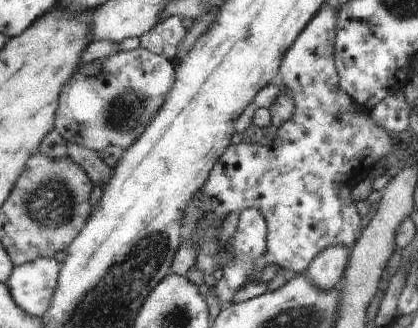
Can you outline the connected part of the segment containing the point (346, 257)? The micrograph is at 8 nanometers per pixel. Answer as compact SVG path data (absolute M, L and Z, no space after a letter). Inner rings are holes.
M329 245L318 257L315 257L306 270L307 281L311 281L311 285L321 287L325 291L335 287L335 283L344 277L350 261L351 248L343 245Z

